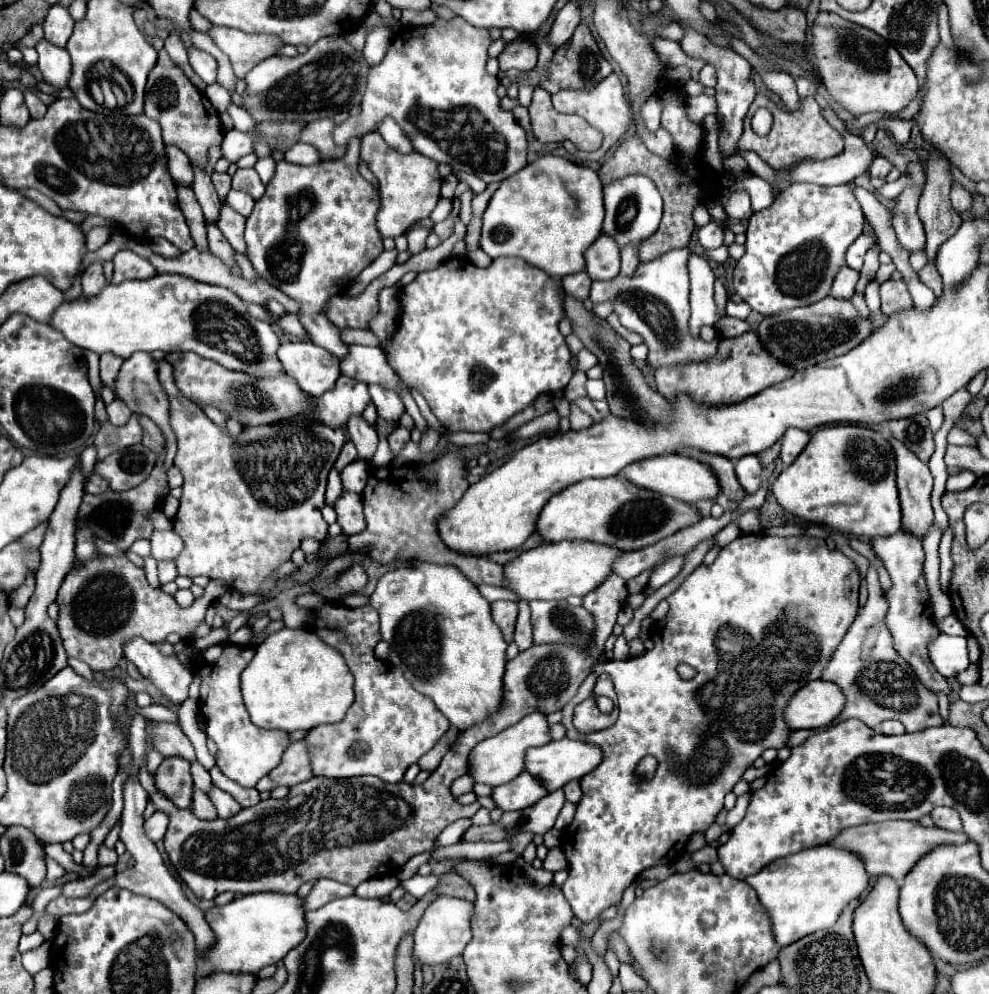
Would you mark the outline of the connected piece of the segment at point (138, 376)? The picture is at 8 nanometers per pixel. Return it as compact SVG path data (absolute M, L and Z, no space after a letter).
M142 351L134 353L130 359L124 361L124 365L118 373L116 395L126 401L130 411L146 415L148 419L152 419L162 429L162 433L166 437L166 461L172 463L174 455L176 455L176 435L174 435L174 431L170 427L170 421L168 421L168 397L166 397L166 391L162 389L162 385L158 381L156 371L158 371L158 365L156 365L156 361L152 359L150 353L142 353Z

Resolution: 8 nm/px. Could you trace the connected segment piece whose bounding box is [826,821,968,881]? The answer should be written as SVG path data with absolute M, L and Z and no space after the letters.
M882 821L882 823L866 823L866 825L844 829L838 837L828 841L826 845L836 847L836 849L846 849L858 855L864 861L864 867L870 877L878 877L884 873L884 875L894 877L896 881L902 881L904 875L914 867L914 863L936 845L964 843L964 841L968 841L964 833L952 833L952 831L944 831L938 827L926 829L914 821Z

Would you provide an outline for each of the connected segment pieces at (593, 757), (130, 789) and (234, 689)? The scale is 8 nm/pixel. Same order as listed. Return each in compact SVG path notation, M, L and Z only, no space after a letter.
M566 737L560 741L550 741L544 747L534 747L526 751L526 771L530 771L532 777L540 779L548 791L556 791L572 779L582 779L586 773L596 769L600 761L602 753L596 745L584 741L570 741Z
M130 775L126 781L124 781L124 811L122 811L122 825L120 825L120 841L126 845L126 851L128 851L135 860L135 865L130 871L122 871L122 873L116 873L112 879L96 885L92 889L92 895L102 895L104 891L108 891L110 887L124 887L128 891L134 891L138 895L146 895L146 897L152 897L160 903L164 903L168 909L172 909L176 915L180 915L192 929L192 933L196 935L196 949L202 951L206 949L212 941L214 941L214 933L212 929L208 927L208 923L204 921L204 913L192 905L182 887L178 885L178 881L170 875L170 871L166 869L164 861L162 861L162 855L158 853L156 845L144 835L144 809L146 809L146 803L148 803L148 793L146 789L140 785L138 777Z
M220 643L200 651L200 655L194 661L196 671L202 673L200 701L204 707L200 707L200 713L206 723L206 735L218 745L216 765L228 779L236 781L242 787L254 787L266 773L278 767L282 753L290 745L290 735L286 731L268 731L256 727L250 721L242 703L240 675L252 661L254 653L254 647Z

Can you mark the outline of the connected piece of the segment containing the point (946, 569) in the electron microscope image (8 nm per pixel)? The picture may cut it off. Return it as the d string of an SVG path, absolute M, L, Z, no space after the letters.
M946 527L946 531L942 533L942 541L940 541L940 583L942 583L942 591L948 591L950 575L952 575L952 559L950 559L952 537L954 537L952 529Z

